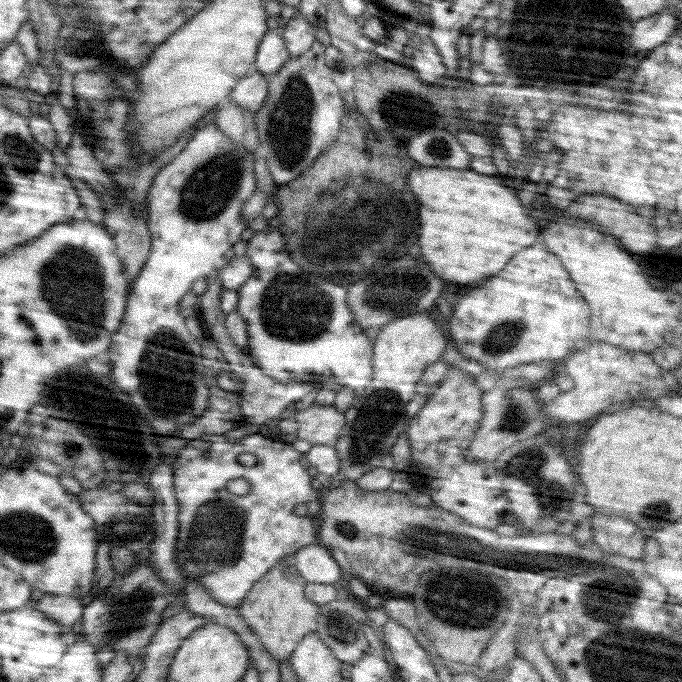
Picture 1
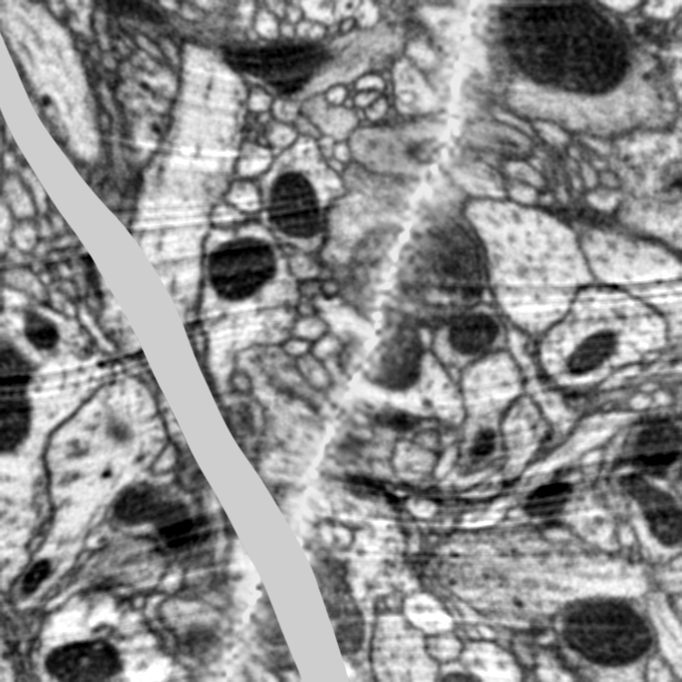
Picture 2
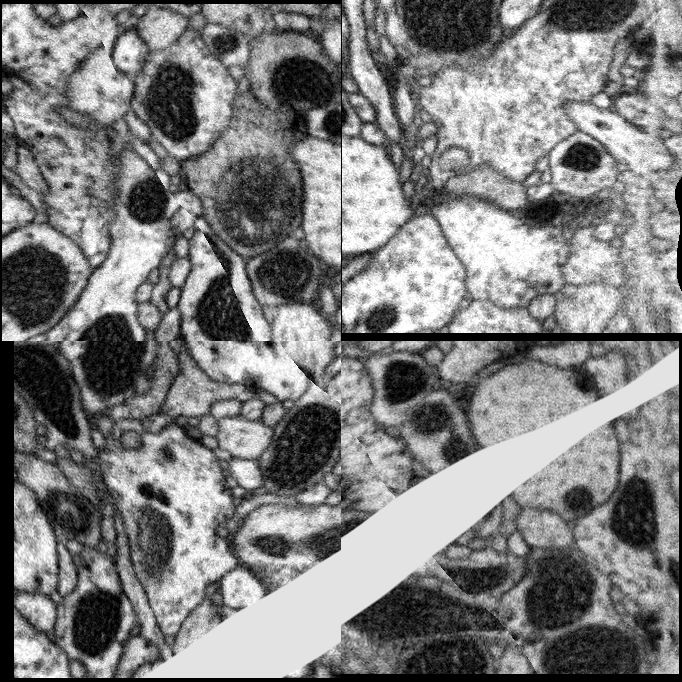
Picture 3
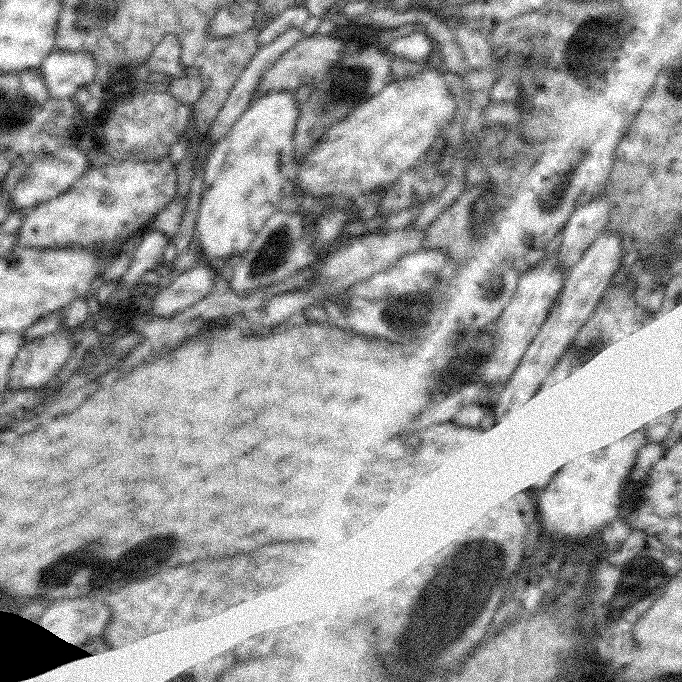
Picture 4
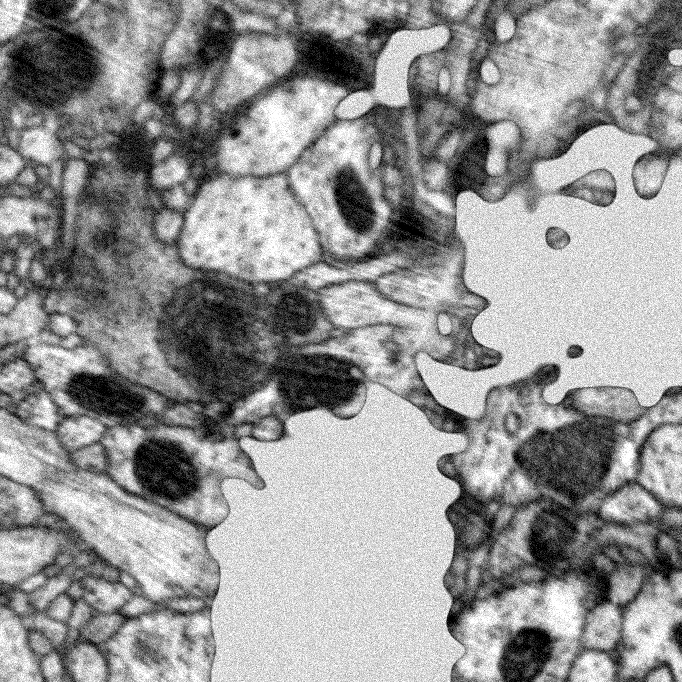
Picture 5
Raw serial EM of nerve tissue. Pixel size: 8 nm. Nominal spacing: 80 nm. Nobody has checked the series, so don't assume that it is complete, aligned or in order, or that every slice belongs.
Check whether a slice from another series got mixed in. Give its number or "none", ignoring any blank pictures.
4

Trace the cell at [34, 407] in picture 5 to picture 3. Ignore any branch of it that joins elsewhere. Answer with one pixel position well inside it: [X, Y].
[129, 52]

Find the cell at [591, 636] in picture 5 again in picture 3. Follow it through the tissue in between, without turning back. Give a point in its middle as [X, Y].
[41, 613]

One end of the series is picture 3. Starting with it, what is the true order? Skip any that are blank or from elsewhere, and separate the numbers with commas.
3, 1, 2, 5

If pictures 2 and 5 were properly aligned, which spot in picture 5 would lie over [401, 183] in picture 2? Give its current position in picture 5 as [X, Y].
[122, 296]

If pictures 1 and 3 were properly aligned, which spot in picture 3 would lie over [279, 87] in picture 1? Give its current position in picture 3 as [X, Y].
[146, 75]

